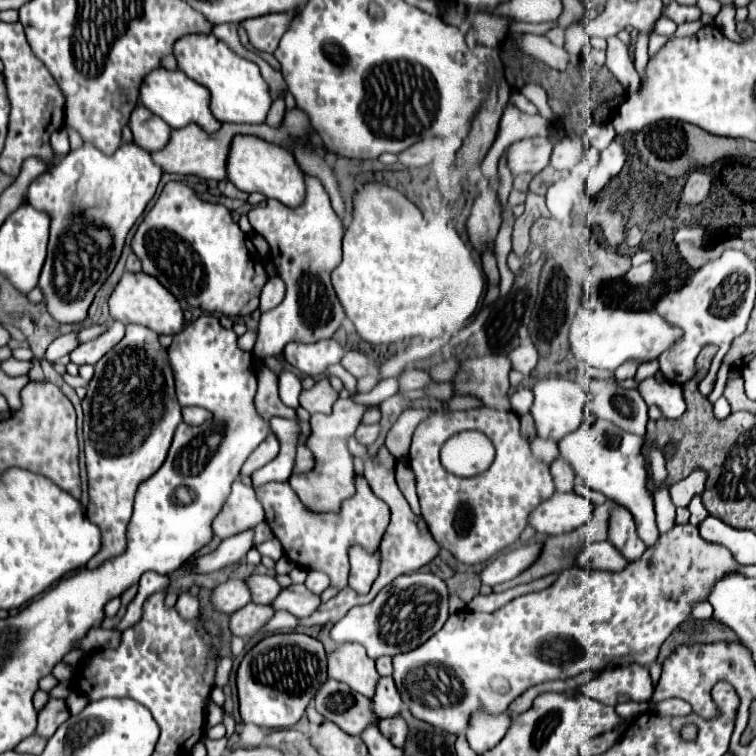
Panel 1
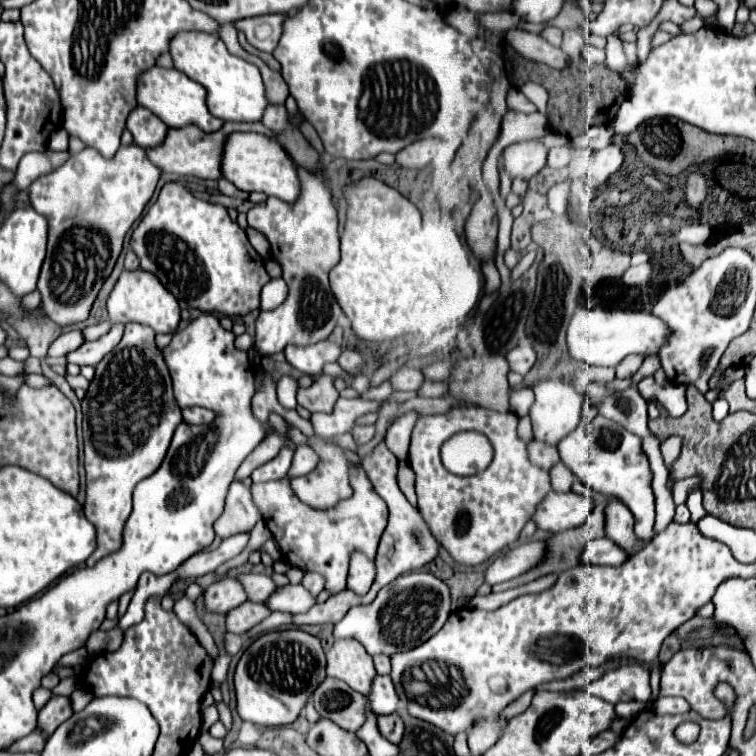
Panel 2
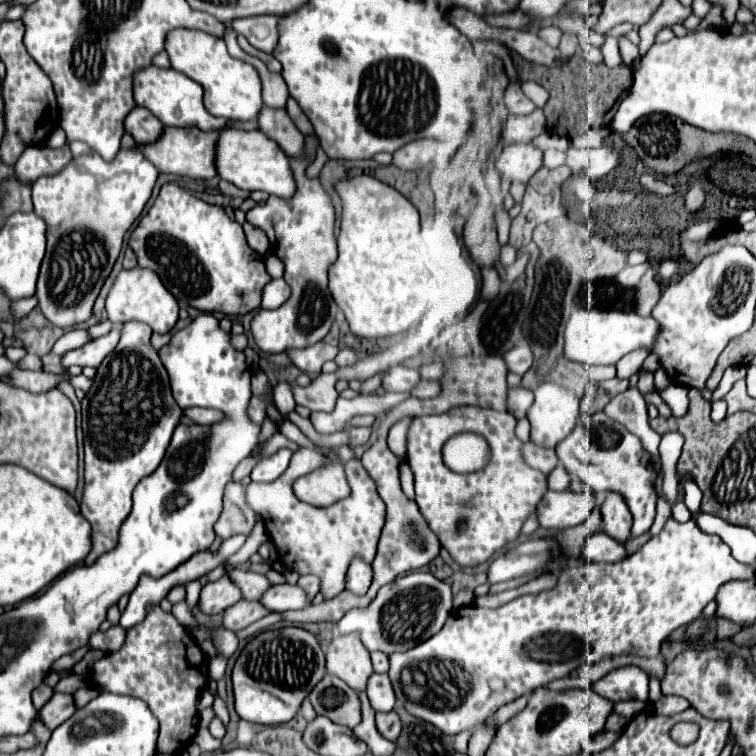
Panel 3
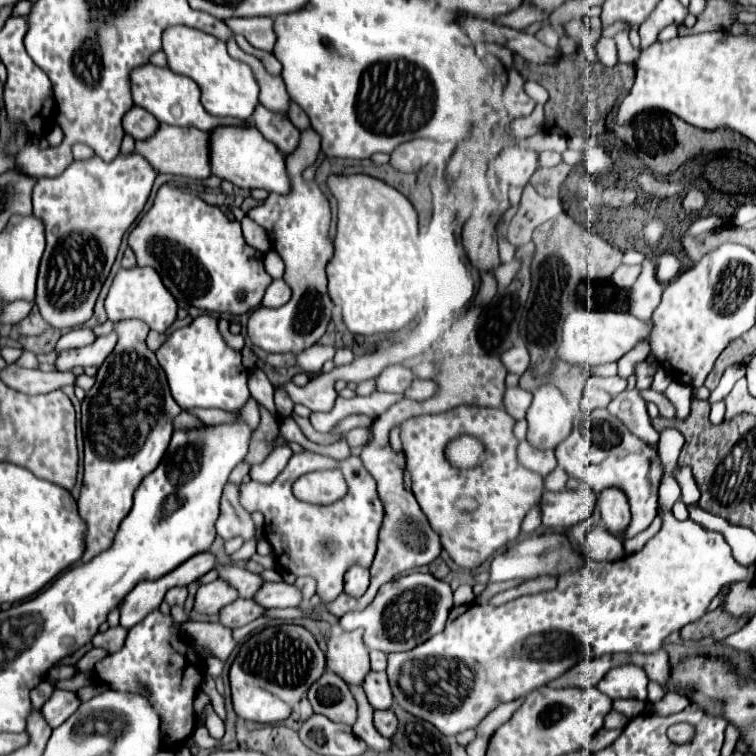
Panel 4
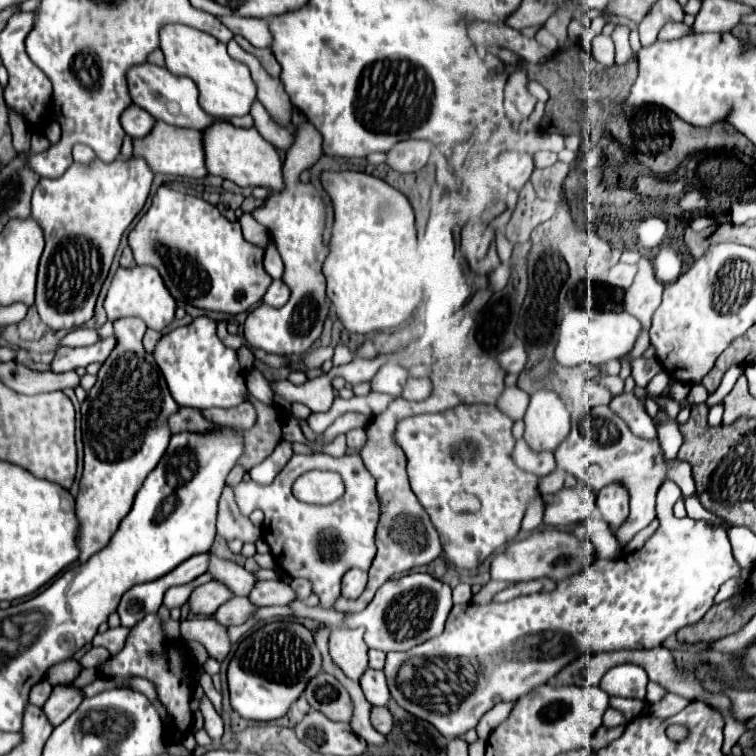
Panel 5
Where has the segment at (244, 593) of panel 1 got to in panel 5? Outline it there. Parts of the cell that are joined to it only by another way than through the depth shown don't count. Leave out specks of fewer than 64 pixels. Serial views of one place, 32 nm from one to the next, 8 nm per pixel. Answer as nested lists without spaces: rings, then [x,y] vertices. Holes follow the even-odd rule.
[[[206,582],[202,586],[198,586],[190,598],[188,598],[188,608],[192,614],[200,614],[200,616],[212,616],[216,612],[216,608],[220,604],[224,604],[226,600],[230,600],[234,594],[228,592],[228,588],[224,588],[224,584],[220,582]]]

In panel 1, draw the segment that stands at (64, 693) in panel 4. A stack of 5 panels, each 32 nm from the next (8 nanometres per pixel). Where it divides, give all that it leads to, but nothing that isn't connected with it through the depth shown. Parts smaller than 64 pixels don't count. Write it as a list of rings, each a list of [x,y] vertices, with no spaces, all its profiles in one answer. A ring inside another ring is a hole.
[[[50,698],[48,704],[38,712],[38,728],[36,734],[40,734],[42,738],[50,738],[56,728],[66,722],[70,718],[70,710],[66,706],[66,700],[62,698]]]

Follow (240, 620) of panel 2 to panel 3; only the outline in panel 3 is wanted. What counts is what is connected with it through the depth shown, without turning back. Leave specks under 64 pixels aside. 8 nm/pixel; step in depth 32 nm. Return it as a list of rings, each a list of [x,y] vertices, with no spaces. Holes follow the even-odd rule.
[[[240,600],[240,604],[234,604],[232,608],[228,608],[228,612],[222,612],[222,624],[224,624],[224,628],[236,632],[236,630],[242,630],[248,624],[260,620],[266,614],[268,614],[268,610],[260,602]]]

